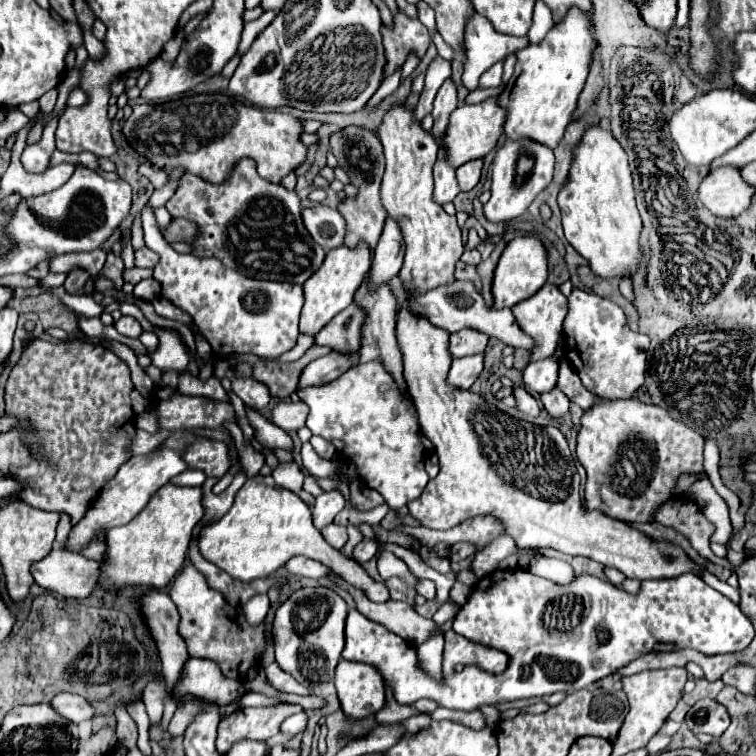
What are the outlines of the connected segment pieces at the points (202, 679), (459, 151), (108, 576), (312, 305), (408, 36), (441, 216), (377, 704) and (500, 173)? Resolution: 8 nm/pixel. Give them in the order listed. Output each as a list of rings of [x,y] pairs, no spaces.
[[[191,658],[185,663],[184,677],[181,677],[173,697],[164,703],[161,726],[167,731],[170,720],[177,709],[178,701],[185,695],[201,695],[227,705],[243,695],[243,685],[235,679],[223,677],[219,667],[207,659]]]
[[[489,97],[477,105],[463,105],[461,103],[451,113],[449,129],[447,129],[447,135],[443,137],[443,145],[449,153],[449,161],[455,167],[461,167],[463,163],[467,163],[471,159],[485,157],[489,151],[495,149],[495,145],[503,133],[503,125],[505,125],[505,109],[497,103],[497,97]]]
[[[167,483],[145,505],[133,521],[123,527],[109,529],[107,555],[101,563],[101,585],[115,589],[123,585],[143,585],[163,589],[171,583],[177,571],[183,567],[193,527],[203,519],[205,507],[201,503],[201,487],[181,487]]]
[[[361,243],[357,249],[349,249],[343,245],[343,247],[329,251],[321,269],[303,283],[305,303],[301,309],[299,331],[315,337],[337,313],[341,313],[349,303],[353,303],[353,293],[361,285],[367,271],[369,271],[369,247],[367,245]]]
[[[401,9],[393,19],[393,27],[381,25],[381,37],[387,57],[383,77],[389,77],[399,67],[403,67],[409,53],[415,53],[421,59],[431,43],[431,33],[427,27],[419,19],[407,17]]]
[[[393,107],[379,127],[379,139],[385,149],[385,175],[381,183],[381,201],[391,217],[401,223],[407,253],[401,269],[401,279],[409,285],[409,293],[425,293],[453,281],[455,261],[459,261],[463,249],[461,229],[457,219],[447,215],[441,205],[433,201],[433,163],[437,155],[437,143],[431,133],[423,131],[419,123],[413,123],[413,111],[405,107]]]
[[[341,659],[333,681],[341,701],[341,711],[351,719],[371,717],[387,703],[381,675],[371,665]]]
[[[507,139],[495,157],[491,199],[483,205],[485,219],[491,223],[503,223],[521,217],[529,209],[531,201],[551,183],[553,165],[555,165],[555,157],[549,147],[529,139],[523,141]]]

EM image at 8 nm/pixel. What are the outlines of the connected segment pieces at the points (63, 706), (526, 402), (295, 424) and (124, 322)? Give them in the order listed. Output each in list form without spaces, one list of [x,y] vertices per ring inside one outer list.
[[[59,693],[51,701],[51,705],[57,713],[61,713],[65,719],[69,719],[73,723],[93,719],[93,715],[95,715],[95,709],[91,707],[91,703],[87,699],[83,699],[81,695],[73,695],[73,693]]]
[[[515,389],[513,395],[515,395],[515,399],[517,399],[517,409],[519,409],[519,411],[523,411],[523,413],[527,413],[527,415],[533,415],[533,417],[537,417],[537,415],[541,413],[539,401],[537,401],[531,393],[527,393],[525,389]]]
[[[303,401],[299,403],[277,403],[273,407],[273,421],[277,427],[285,431],[297,431],[305,427],[305,417],[307,417],[307,405]]]
[[[123,315],[123,317],[115,323],[115,329],[117,329],[121,335],[125,335],[125,337],[139,337],[139,335],[143,333],[141,325],[139,325],[133,317],[129,317],[129,315]]]

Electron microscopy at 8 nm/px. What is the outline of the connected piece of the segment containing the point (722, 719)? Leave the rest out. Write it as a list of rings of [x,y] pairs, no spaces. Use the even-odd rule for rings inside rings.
[[[701,699],[689,709],[685,723],[693,733],[707,733],[719,739],[731,721],[727,709],[721,703],[715,699]]]

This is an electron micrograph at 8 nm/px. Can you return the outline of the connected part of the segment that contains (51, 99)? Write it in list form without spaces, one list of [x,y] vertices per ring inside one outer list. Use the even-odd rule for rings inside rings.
[[[51,89],[51,91],[47,91],[41,99],[39,99],[39,105],[41,105],[41,111],[45,113],[47,111],[47,115],[53,111],[53,107],[55,107],[55,99],[57,99],[57,89]]]

